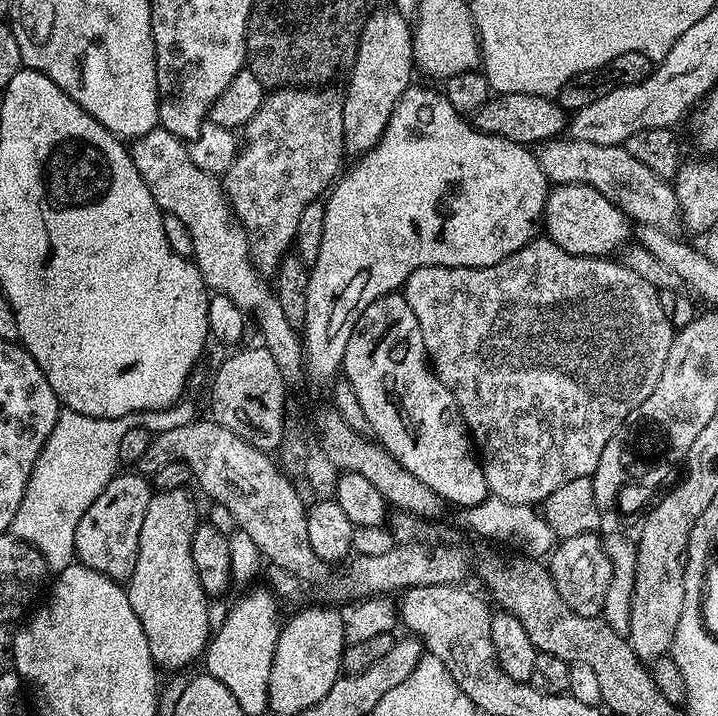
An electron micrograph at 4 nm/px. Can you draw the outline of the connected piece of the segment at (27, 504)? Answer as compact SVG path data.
M188 398L162 410L135 412L113 420L61 410L54 422L54 430L50 430L38 454L38 462L34 462L30 482L26 482L26 494L22 494L18 514L12 519L11 535L34 546L53 573L61 572L76 560L74 530L78 522L82 522L82 514L90 510L90 502L94 502L94 498L98 498L117 475L116 464L121 463L118 446L122 446L126 430L143 427L149 434L155 434L186 426L193 419Z

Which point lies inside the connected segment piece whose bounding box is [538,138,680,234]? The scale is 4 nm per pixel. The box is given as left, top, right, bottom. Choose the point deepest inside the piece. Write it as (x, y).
(615, 173)

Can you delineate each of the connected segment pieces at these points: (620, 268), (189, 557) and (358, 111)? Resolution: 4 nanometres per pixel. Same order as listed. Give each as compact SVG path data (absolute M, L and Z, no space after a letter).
M547 238L531 240L522 250L510 254L502 262L494 266L481 268L447 268L446 266L426 266L414 270L403 286L402 295L410 302L410 310L414 310L414 318L418 318L418 330L422 330L424 349L428 351L428 362L437 378L454 394L454 402L460 407L464 426L478 453L480 469L484 472L489 493L502 498L511 504L543 505L544 500L558 490L558 486L566 486L566 482L574 482L574 478L591 476L598 466L598 458L602 458L602 450L606 450L606 442L622 426L622 422L646 398L654 386L658 386L658 377L662 374L662 366L666 364L666 354L670 354L674 329L670 318L662 310L660 293L650 286L634 270L612 258L598 256L575 256L562 250L555 242Z
M165 488L153 491L150 498L150 506L146 506L146 518L142 518L142 530L138 534L138 562L134 562L134 574L126 581L126 591L130 598L130 606L134 606L134 614L138 614L138 622L142 622L142 630L146 634L146 642L150 642L150 654L156 663L157 669L184 668L201 659L204 649L207 648L210 633L214 628L214 620L208 617L208 604L210 597L204 593L202 582L198 578L198 566L194 566L194 554L192 553L192 535L196 533L198 517L196 517L196 500L191 496L188 488Z
M399 10L392 12L369 11L364 17L360 45L356 51L356 58L350 65L352 77L348 80L348 89L343 89L344 114L342 126L344 130L344 151L349 157L359 158L375 146L382 138L386 126L390 122L390 114L394 114L394 106L398 98L413 83L414 61L412 59L412 29L409 17L402 15Z

